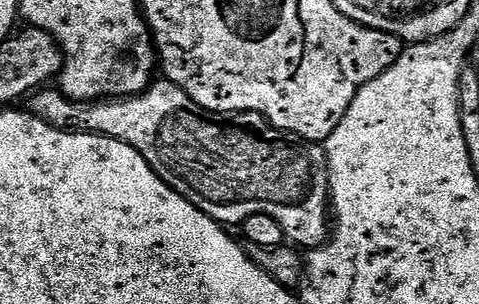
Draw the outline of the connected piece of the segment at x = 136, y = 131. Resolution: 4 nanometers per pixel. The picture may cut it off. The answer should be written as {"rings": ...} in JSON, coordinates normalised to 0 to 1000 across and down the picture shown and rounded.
{"rings":[[[353,270],[336,273],[338,276],[324,273],[319,286],[296,303],[290,316],[232,322],[219,336],[165,336],[138,326],[127,299],[121,296],[113,296],[113,303],[96,303],[104,296],[81,296],[61,319],[58,355],[71,378],[84,385],[92,401],[100,401],[113,421],[125,421],[140,434],[190,434],[203,447],[242,454],[251,467],[276,480],[303,520],[309,533],[309,546],[317,546],[317,559],[326,559],[326,572],[353,618],[367,625],[367,638],[392,651],[392,664],[401,664],[401,678],[409,678],[409,691],[434,704],[445,724],[455,727],[455,734],[466,743],[482,743],[480,737],[489,737],[489,743],[503,740],[507,724],[526,717],[526,704],[559,704],[559,717],[576,717],[576,730],[585,730],[589,773],[608,806],[620,809],[630,822],[670,816],[693,763],[689,563],[681,543],[678,484],[664,467],[624,461],[622,451],[610,444],[608,434],[587,434],[582,421],[562,408],[555,385],[534,375],[532,368],[491,368],[486,375],[436,368],[418,352],[409,336],[401,336],[401,322],[392,322],[392,309],[384,296],[376,296]]]}

